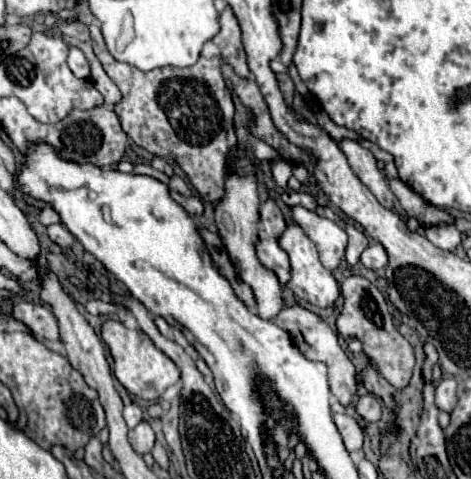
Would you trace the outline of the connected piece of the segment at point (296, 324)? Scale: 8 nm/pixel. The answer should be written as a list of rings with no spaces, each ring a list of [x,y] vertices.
[[[291,305],[287,309],[283,309],[277,317],[275,323],[279,327],[283,327],[295,341],[295,345],[301,349],[301,353],[311,359],[311,361],[323,361],[329,369],[329,383],[331,383],[331,393],[347,407],[357,399],[357,371],[351,363],[351,359],[347,357],[347,353],[341,349],[341,345],[337,343],[337,333],[313,311],[303,309],[301,305]]]

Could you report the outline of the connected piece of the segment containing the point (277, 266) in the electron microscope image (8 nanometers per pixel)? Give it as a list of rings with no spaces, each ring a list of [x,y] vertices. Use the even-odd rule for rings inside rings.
[[[259,239],[255,249],[257,249],[257,257],[259,257],[261,265],[265,265],[269,271],[273,271],[279,277],[281,285],[285,285],[289,281],[289,257],[279,247],[279,243],[273,239]]]

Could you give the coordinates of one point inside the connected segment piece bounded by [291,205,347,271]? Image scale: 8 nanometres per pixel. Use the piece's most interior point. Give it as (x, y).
(331, 240)

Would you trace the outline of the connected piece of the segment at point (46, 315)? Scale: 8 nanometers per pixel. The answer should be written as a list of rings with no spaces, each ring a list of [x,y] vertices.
[[[17,301],[11,309],[11,315],[17,321],[21,321],[23,325],[27,325],[27,329],[31,329],[35,337],[41,337],[45,341],[57,341],[59,339],[57,319],[49,307],[35,305],[29,301]]]

